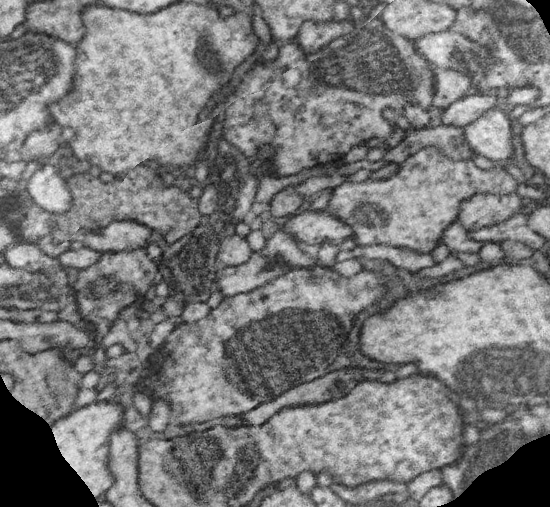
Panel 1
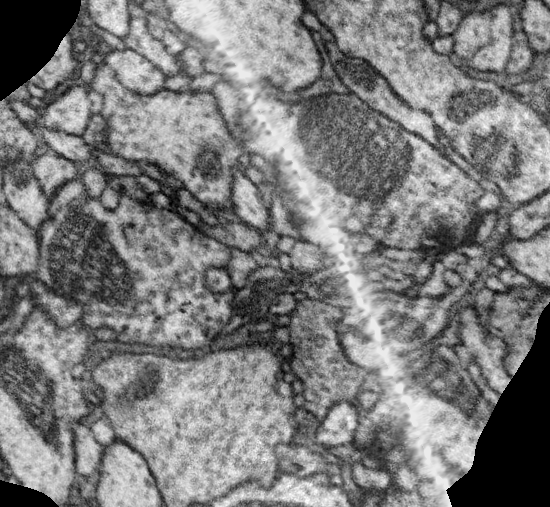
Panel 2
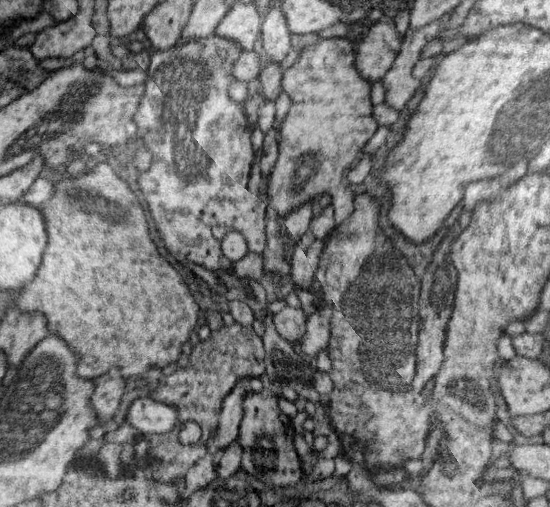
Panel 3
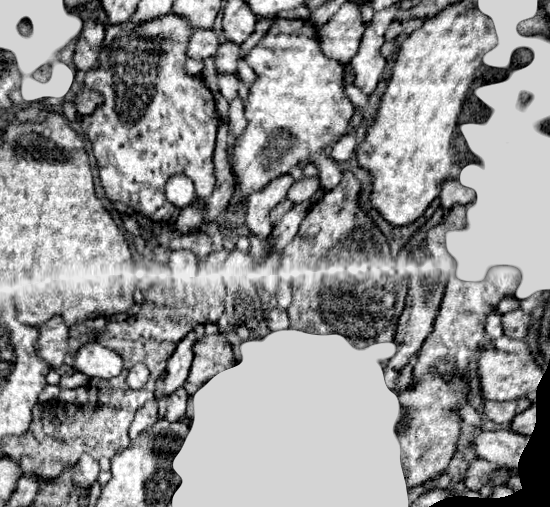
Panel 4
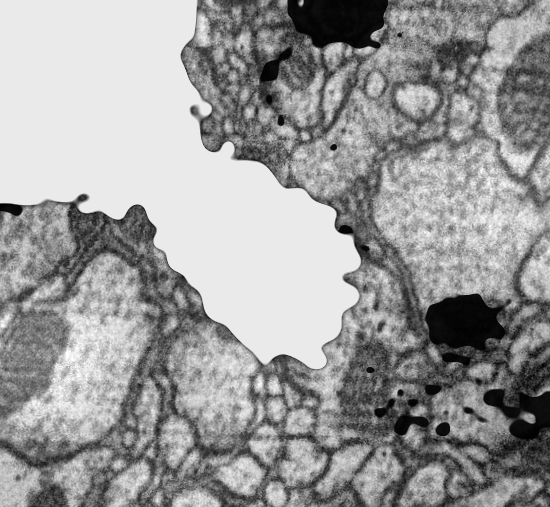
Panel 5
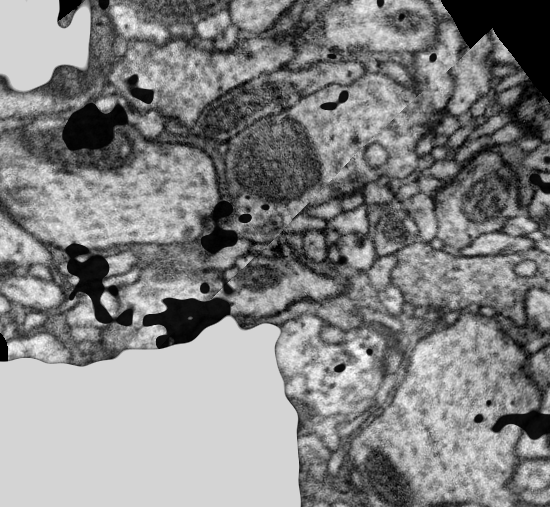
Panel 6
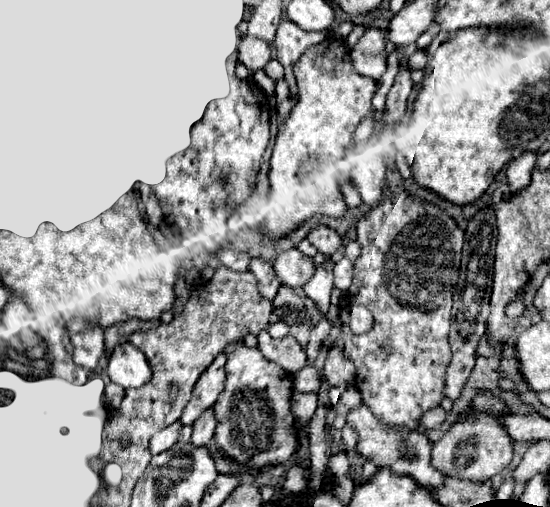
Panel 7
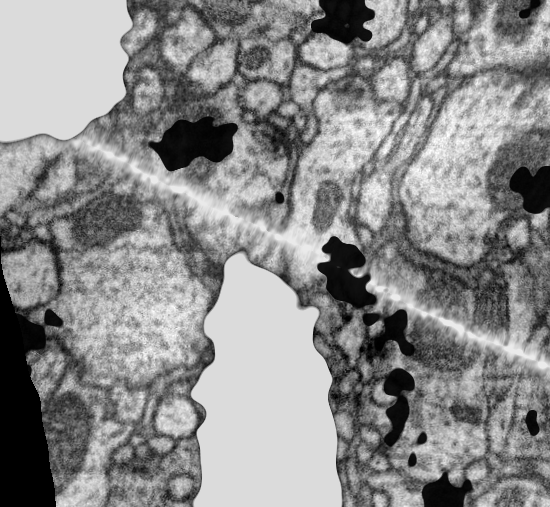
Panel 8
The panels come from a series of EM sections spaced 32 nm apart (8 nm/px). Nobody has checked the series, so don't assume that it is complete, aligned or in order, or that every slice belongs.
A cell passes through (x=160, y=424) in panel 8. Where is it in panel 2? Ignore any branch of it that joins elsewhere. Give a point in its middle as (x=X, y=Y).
(x=339, y=426)

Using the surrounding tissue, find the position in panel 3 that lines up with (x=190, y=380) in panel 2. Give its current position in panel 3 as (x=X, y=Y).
(x=144, y=256)

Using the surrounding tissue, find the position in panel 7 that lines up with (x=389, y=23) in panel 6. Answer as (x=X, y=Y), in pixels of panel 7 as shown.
(x=472, y=439)

